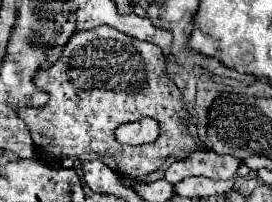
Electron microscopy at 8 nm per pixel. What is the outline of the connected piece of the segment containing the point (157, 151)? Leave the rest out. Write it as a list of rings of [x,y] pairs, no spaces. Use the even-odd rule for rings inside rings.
[[[97,26],[91,30],[75,32],[71,40],[65,44],[59,60],[47,68],[41,70],[35,76],[35,86],[43,88],[51,94],[49,104],[41,108],[23,108],[21,118],[27,122],[31,136],[35,140],[35,152],[39,158],[79,158],[79,160],[101,160],[105,166],[115,170],[117,174],[133,176],[133,178],[143,178],[145,174],[155,172],[167,156],[177,156],[183,150],[195,150],[195,140],[185,132],[183,120],[185,120],[185,110],[183,110],[183,98],[173,80],[167,74],[167,64],[169,60],[157,48],[155,44],[141,42],[133,36],[127,36],[125,32],[119,32],[117,28],[111,26]],[[143,116],[151,116],[159,122],[161,134],[155,142],[143,144],[143,146],[127,146],[119,144],[113,136],[115,128],[125,122],[135,122],[141,120]]]

